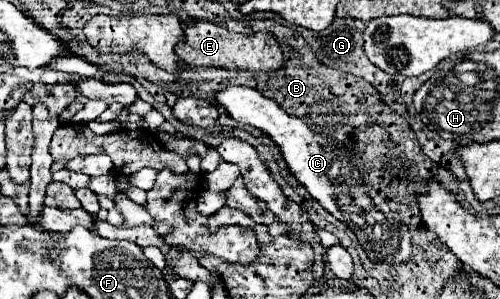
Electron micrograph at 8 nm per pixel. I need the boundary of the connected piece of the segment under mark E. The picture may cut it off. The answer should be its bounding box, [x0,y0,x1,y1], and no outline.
[176,21,284,73]

